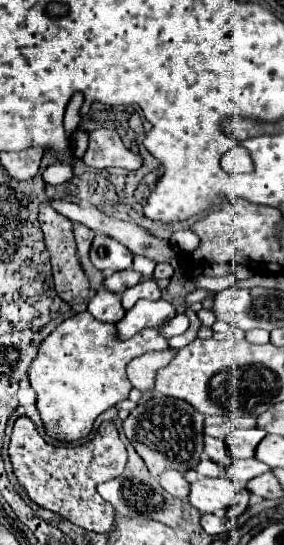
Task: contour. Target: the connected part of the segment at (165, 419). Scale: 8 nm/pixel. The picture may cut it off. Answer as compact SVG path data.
M156 394L130 412L124 420L124 434L142 456L152 476L160 476L170 468L186 472L196 468L204 450L204 416L188 402Z

